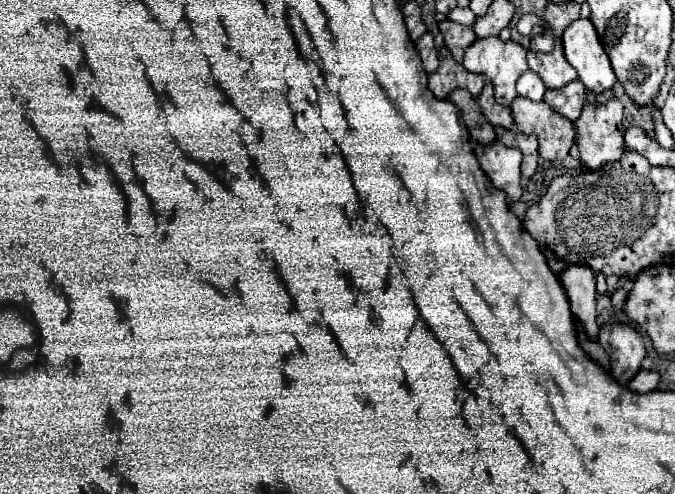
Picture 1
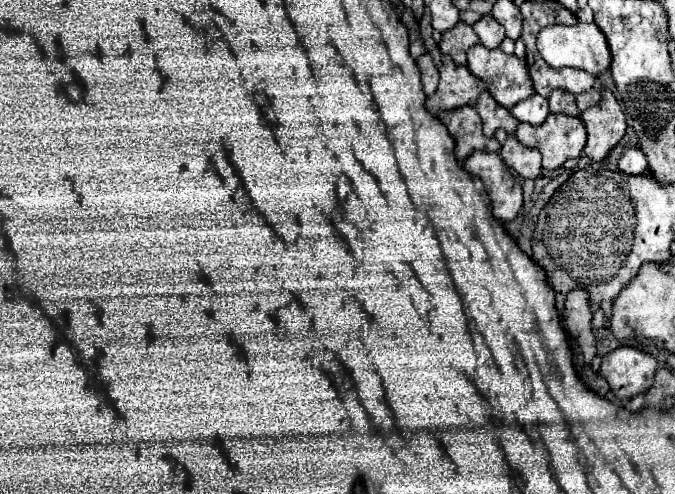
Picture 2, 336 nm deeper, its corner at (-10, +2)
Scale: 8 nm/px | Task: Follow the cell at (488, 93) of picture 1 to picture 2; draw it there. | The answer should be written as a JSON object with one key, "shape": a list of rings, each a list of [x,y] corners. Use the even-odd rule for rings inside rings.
{"shape":[[[482,92],[480,94],[480,98],[478,98],[478,102],[476,102],[476,106],[474,106],[476,110],[478,110],[478,114],[480,114],[480,118],[482,118],[482,122],[484,122],[484,134],[488,136],[488,138],[492,138],[494,136],[494,132],[496,130],[506,130],[508,134],[514,134],[516,132],[516,126],[520,124],[504,106],[500,106],[492,96],[490,96],[490,92]]]}

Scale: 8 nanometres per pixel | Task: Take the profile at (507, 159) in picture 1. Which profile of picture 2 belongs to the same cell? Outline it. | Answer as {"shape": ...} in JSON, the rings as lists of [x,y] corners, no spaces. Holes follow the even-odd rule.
{"shape":[[[474,152],[462,168],[480,178],[486,194],[492,202],[492,216],[498,222],[508,222],[514,220],[524,204],[522,198],[522,184],[520,180],[504,166],[498,154],[488,154],[488,152]]]}

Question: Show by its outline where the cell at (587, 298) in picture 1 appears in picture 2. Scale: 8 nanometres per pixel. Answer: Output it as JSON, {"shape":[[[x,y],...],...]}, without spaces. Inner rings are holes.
{"shape":[[[572,290],[564,304],[562,326],[564,332],[568,332],[568,336],[578,342],[586,364],[590,364],[592,358],[596,356],[596,340],[590,330],[590,320],[592,320],[592,310],[588,304],[588,292]]]}

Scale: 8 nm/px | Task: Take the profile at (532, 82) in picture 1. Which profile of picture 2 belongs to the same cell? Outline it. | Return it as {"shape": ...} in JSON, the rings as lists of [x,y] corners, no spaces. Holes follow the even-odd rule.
{"shape":[[[534,94],[534,96],[530,96],[528,100],[522,100],[520,104],[516,104],[516,106],[510,110],[510,114],[512,114],[518,122],[526,122],[526,124],[538,126],[538,124],[542,124],[542,122],[546,120],[546,116],[550,114],[550,112],[548,112],[548,100],[542,98],[542,96],[538,96],[538,94]]]}

